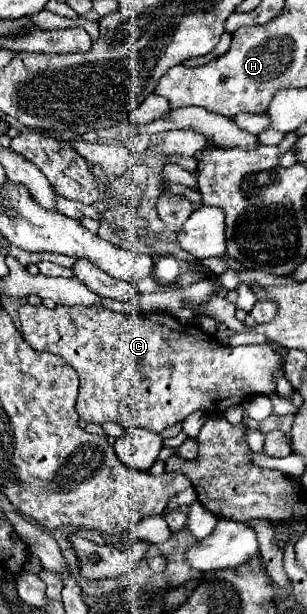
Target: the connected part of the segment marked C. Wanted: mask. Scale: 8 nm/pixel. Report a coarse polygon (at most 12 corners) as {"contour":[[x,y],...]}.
{"contour":[[23,305],[87,423],[163,431],[273,395],[271,343],[169,313]]}

